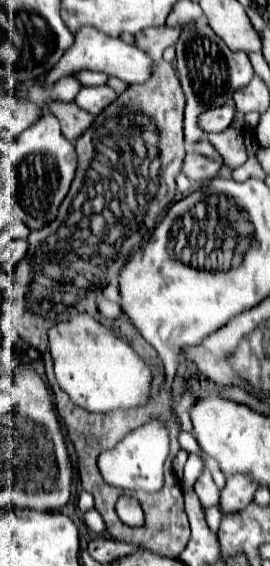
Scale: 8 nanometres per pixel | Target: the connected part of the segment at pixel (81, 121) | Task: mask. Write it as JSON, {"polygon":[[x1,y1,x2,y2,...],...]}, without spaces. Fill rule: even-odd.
{"polygon":[[63,101,49,103,49,111,59,119,61,133,71,143,75,143,77,137,81,137,81,133,85,133,85,129,89,129,89,125,93,123,93,115,79,109,73,101,71,103,63,103]]}

